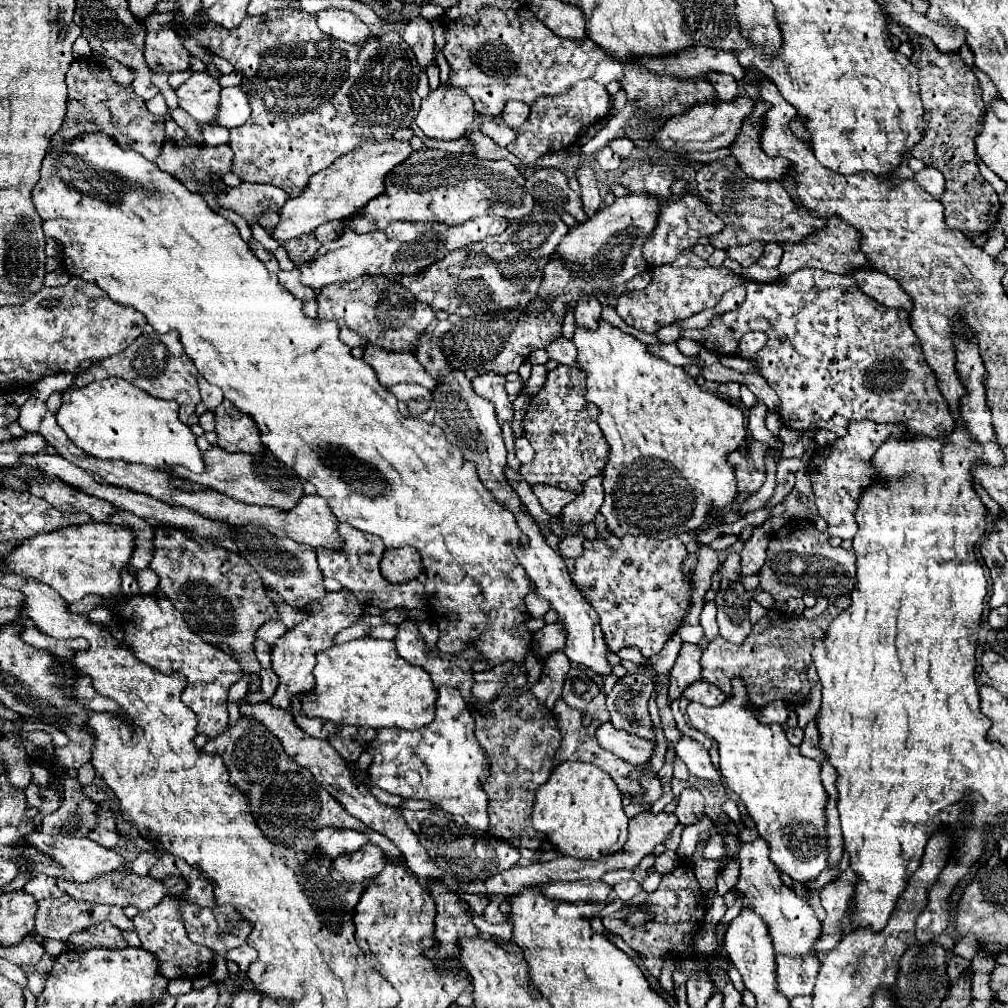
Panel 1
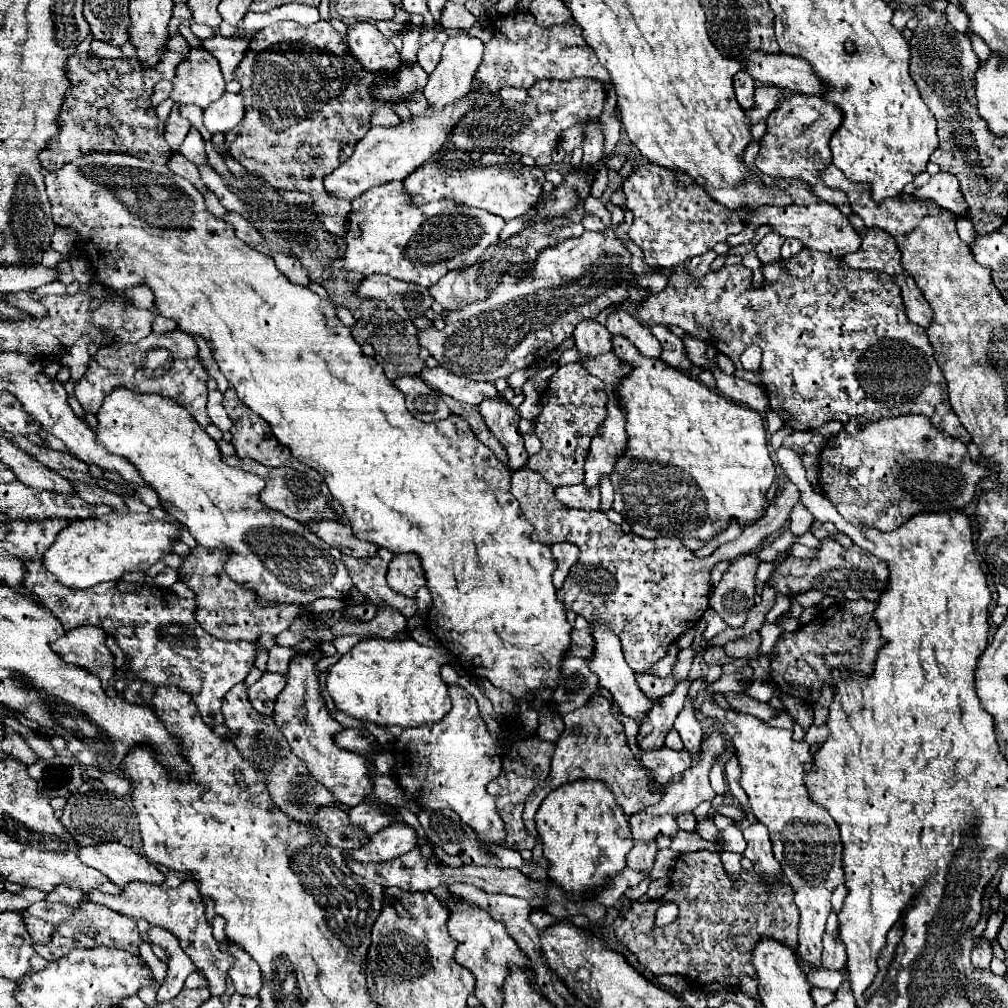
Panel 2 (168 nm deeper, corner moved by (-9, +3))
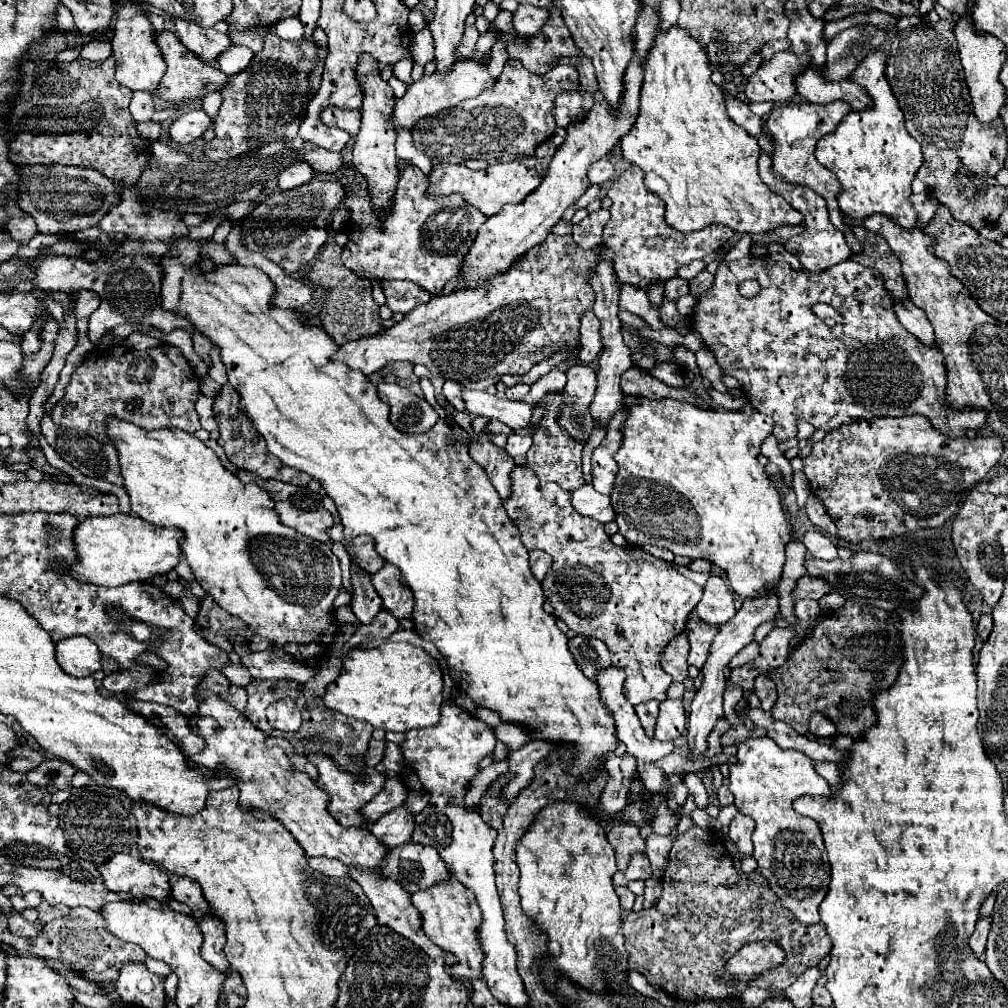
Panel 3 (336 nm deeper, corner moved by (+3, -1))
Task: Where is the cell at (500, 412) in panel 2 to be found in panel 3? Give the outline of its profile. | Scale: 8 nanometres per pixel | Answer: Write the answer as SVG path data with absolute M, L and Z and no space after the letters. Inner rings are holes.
M480 433L476 439L472 439L470 457L486 471L500 499L506 501L512 495L512 489L510 489L510 471L514 469L512 457L504 449L498 449L496 445L492 445L490 433Z

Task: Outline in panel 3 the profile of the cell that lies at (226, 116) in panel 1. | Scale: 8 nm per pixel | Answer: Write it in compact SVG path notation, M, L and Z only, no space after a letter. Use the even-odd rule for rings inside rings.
M192 109L184 115L180 115L168 129L168 143L172 147L188 145L202 137L206 127L212 123L212 119L202 109Z

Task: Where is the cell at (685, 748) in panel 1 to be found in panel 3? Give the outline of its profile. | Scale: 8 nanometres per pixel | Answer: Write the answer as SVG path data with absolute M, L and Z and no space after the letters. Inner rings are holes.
M666 699L660 703L654 737L660 741L674 741L686 731L684 705L678 699Z

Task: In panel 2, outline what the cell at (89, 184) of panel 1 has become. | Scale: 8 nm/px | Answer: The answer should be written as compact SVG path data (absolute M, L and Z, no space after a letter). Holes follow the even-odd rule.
M84 153L78 159L66 163L58 171L50 171L44 179L46 191L52 203L52 215L54 223L58 227L68 227L80 235L80 239L88 241L88 261L92 265L94 275L102 285L106 285L114 293L124 293L126 289L132 289L136 285L148 285L154 293L154 309L158 315L172 319L178 323L178 329L190 335L204 337L210 345L210 351L214 353L214 361L218 363L222 375L228 379L230 387L236 389L240 401L250 407L254 413L258 413L264 421L270 423L274 437L286 445L292 455L316 469L320 475L324 475L324 481L334 495L334 499L340 501L344 507L344 515L350 521L352 531L356 537L376 543L380 547L386 547L392 553L418 553L426 571L426 585L432 593L432 623L430 629L434 635L442 641L442 645L456 655L462 669L472 677L486 677L490 683L498 689L508 691L512 697L520 699L528 689L538 687L556 687L560 677L560 665L564 659L564 651L570 647L570 631L572 625L566 621L566 609L556 599L556 587L552 585L552 573L556 569L556 559L550 553L548 545L542 545L538 541L532 541L532 525L524 519L518 501L510 493L510 469L502 465L492 451L472 433L470 423L462 419L460 415L450 415L444 421L438 423L424 423L418 421L404 405L404 395L400 389L394 387L392 381L384 377L382 367L376 363L376 359L364 357L362 347L354 341L348 327L342 325L342 321L336 317L334 303L330 299L322 299L316 293L312 293L308 287L292 285L284 273L280 273L274 265L274 259L266 253L260 253L240 241L232 229L230 223L226 223L222 217L212 215L206 205L202 193L186 179L176 177L166 165L156 165L146 159L138 159L130 153Z

